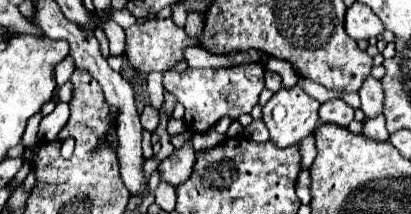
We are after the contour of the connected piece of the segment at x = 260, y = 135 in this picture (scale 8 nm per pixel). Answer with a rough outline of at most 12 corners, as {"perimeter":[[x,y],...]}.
{"perimeter":[[253,120],[245,134],[255,142],[265,142],[269,130],[263,120]]}

